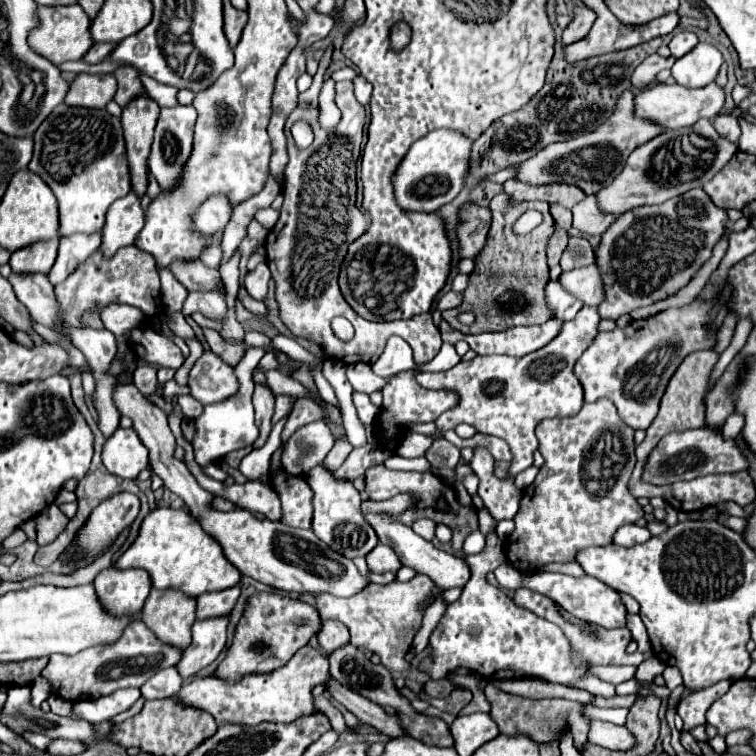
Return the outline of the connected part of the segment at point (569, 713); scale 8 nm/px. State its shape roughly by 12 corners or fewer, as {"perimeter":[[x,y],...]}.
{"perimeter":[[485,687],[489,715],[503,735],[549,743],[571,727],[587,743],[581,703],[525,699]]}

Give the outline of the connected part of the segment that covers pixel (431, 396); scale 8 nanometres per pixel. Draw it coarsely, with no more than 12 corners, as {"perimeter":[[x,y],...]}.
{"perimeter":[[418,371],[383,389],[379,443],[395,451],[407,425],[431,423],[457,405],[453,391],[425,389]]}

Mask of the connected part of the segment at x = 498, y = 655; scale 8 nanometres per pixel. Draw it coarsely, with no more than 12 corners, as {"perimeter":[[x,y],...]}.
{"perimeter":[[487,535],[471,579],[433,629],[431,679],[465,667],[539,677],[605,699],[557,625],[487,583],[505,561]]}

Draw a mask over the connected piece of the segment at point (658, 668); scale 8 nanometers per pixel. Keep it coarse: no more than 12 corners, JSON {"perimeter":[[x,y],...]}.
{"perimeter":[[649,657],[639,665],[641,681],[653,681],[663,673],[665,665],[657,657]]}

